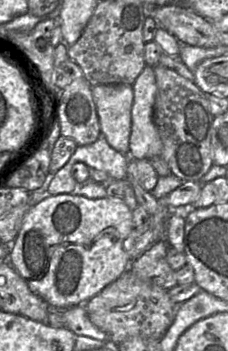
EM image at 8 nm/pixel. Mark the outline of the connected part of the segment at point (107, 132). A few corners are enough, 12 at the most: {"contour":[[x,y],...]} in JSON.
{"contour":[[92,87],[100,131],[129,154],[133,87]]}

